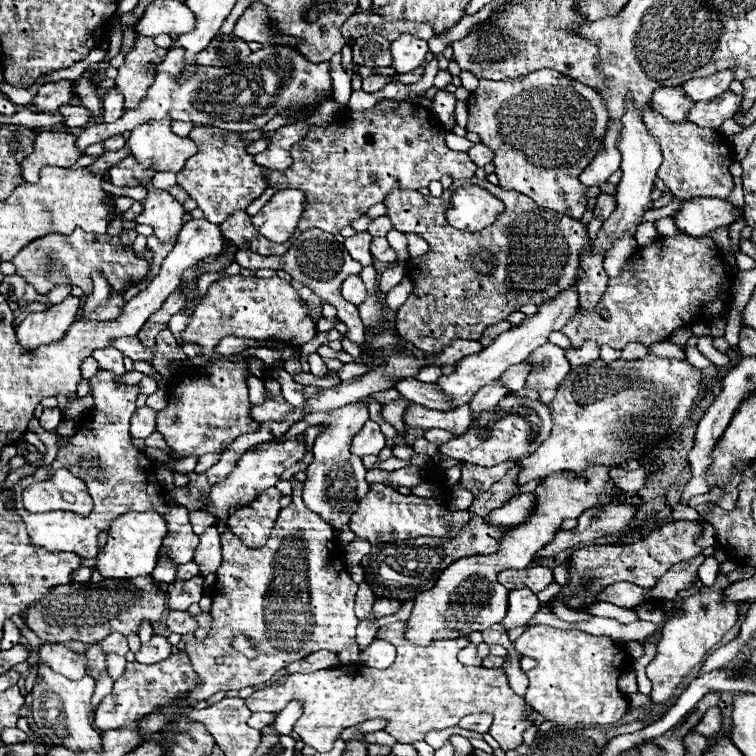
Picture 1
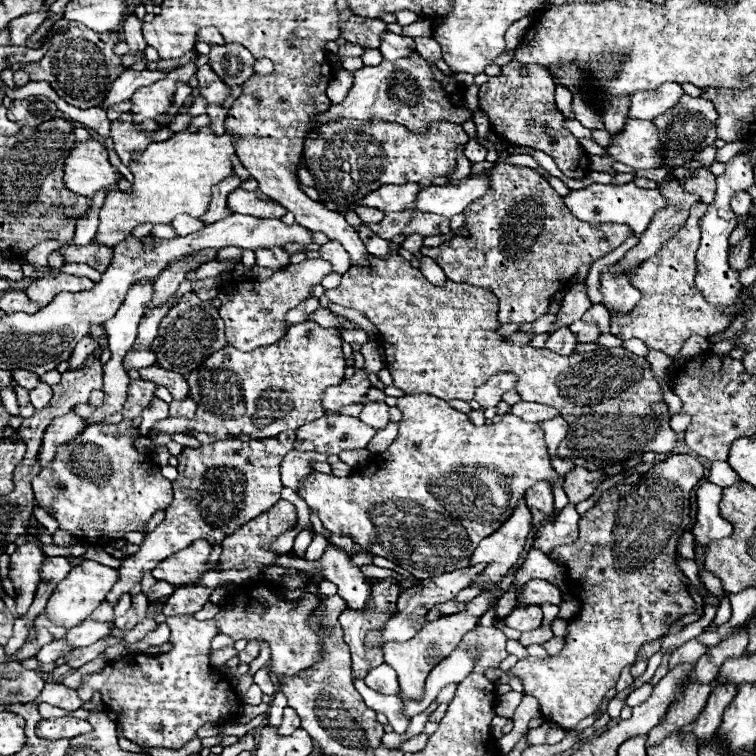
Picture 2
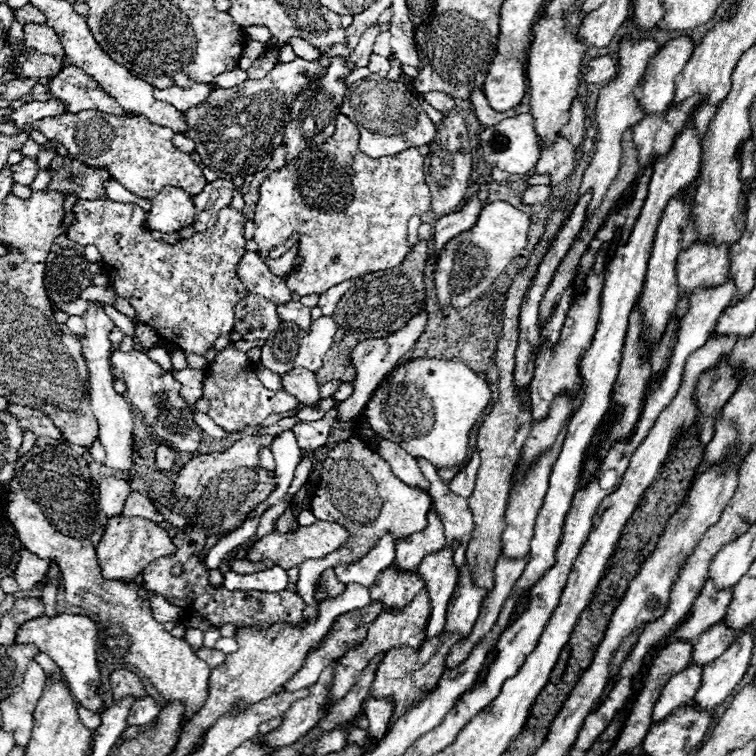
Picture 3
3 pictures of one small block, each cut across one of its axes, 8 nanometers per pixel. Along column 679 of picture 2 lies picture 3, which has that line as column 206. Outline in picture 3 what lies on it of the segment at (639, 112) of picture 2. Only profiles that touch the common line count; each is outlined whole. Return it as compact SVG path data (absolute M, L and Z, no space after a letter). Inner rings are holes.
M196 84L192 88L170 86L166 90L154 88L154 94L156 94L158 100L176 106L180 112L186 112L186 110L190 110L190 108L206 102L206 98L210 96L210 92L212 92L212 88L208 84Z

